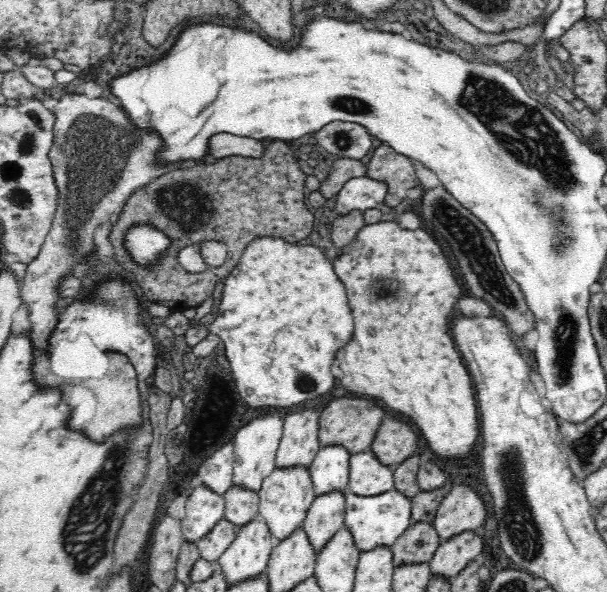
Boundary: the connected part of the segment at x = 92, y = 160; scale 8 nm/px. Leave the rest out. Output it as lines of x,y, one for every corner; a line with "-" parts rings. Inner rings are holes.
65,94
53,109
56,122
53,125
54,141
49,153
50,161
53,165
53,175
56,179
57,190
59,191
59,200
57,210
44,243
34,259
28,264
26,277
20,282
20,295
28,303
30,309
30,341
33,343
33,361
36,353
36,365
33,363
36,381
42,385
62,385
64,379
52,373
48,355
44,349
48,347
48,337
50,333
56,331
58,327
59,315
56,309
56,303
60,299
59,282
68,276
68,269
74,267
74,261
82,263
82,259
92,253
90,247
94,247
94,231
100,223
110,219
110,213
122,211
124,201
128,195
132,195
138,187
149,185
158,176
165,175
166,172
191,168
194,163
192,160
180,160
175,164
164,164
158,159
158,154
162,152
163,139
158,132
154,130
142,129
127,116
122,108
116,107
114,103
105,101
104,98
88,98
86,94

